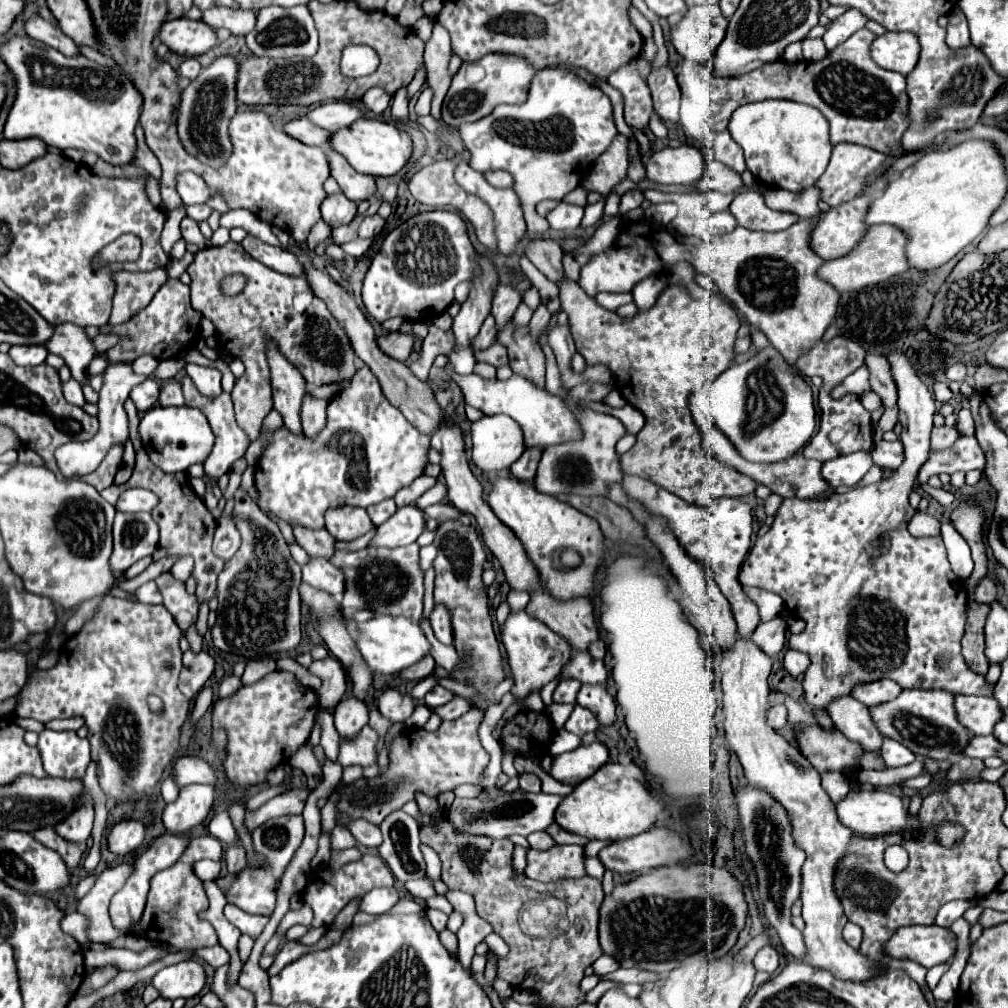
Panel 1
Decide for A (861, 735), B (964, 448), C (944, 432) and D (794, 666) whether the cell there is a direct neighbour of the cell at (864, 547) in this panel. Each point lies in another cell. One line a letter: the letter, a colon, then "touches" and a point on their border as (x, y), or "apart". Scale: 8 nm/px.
A: touches (836, 697)
B: touches (920, 467)
C: touches (930, 438)
D: touches (805, 654)

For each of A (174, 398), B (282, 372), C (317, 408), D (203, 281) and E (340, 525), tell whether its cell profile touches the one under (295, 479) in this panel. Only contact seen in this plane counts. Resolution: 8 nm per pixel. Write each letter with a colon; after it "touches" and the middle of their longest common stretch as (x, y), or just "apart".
A: apart
B: touches (291, 431)
C: touches (322, 430)
D: touches (356, 370)
E: touches (337, 507)

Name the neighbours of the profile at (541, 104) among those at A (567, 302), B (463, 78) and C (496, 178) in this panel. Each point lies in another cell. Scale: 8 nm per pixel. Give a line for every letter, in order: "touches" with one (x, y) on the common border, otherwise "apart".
A: touches (541, 239)
B: touches (503, 103)
C: touches (503, 170)

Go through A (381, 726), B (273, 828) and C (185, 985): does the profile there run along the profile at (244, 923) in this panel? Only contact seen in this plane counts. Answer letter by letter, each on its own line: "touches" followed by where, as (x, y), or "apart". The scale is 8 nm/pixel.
A: apart
B: touches (247, 911)
C: apart

